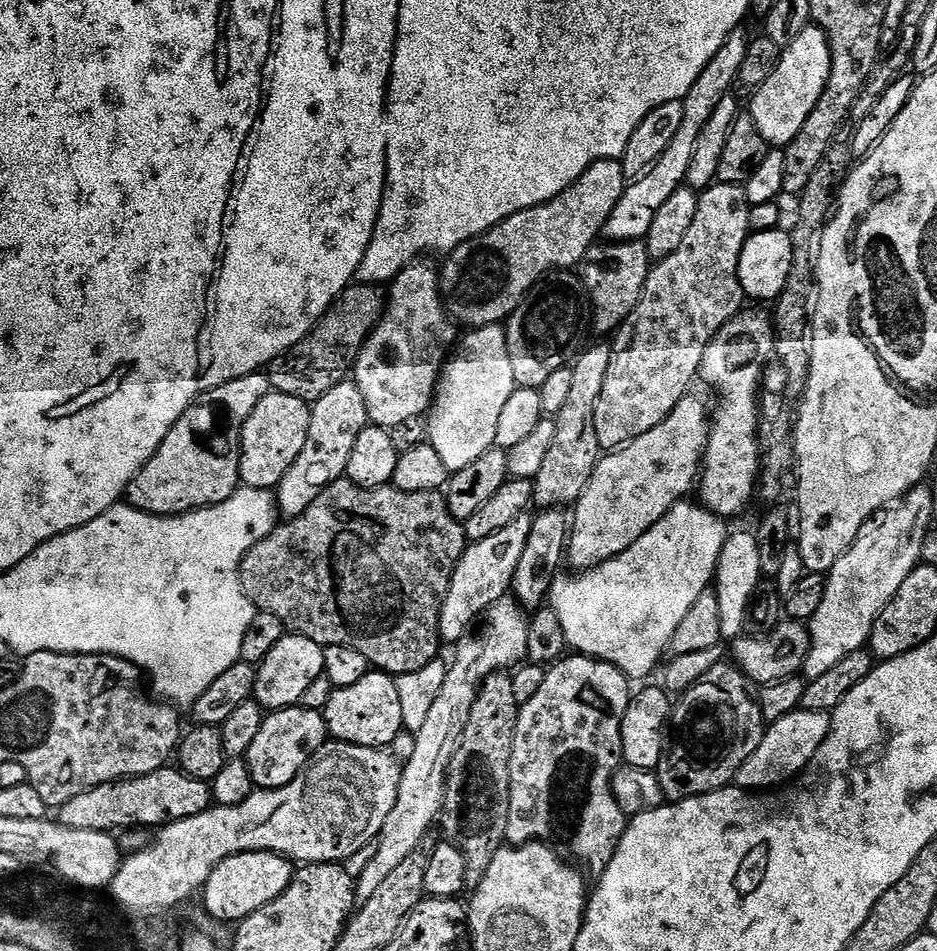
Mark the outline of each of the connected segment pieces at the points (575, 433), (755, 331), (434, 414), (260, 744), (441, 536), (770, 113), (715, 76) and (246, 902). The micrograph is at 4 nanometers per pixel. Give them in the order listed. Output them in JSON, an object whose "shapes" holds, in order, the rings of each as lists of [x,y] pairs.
{"shapes":[[[[608,342],[590,344],[577,355],[571,365],[574,374],[572,388],[571,392],[568,392],[568,401],[554,417],[556,422],[554,443],[546,453],[542,470],[538,470],[536,479],[532,481],[534,504],[540,510],[546,508],[564,510],[575,505],[576,501],[582,498],[590,482],[590,474],[594,474],[596,464],[602,455],[602,449],[598,446],[598,434],[594,430],[594,410],[598,394],[602,394],[602,386],[606,383],[606,370],[610,366],[612,345]]],[[[741,314],[731,320],[706,346],[706,354],[700,363],[699,379],[713,384],[720,391],[721,404],[715,405],[710,416],[708,444],[702,453],[702,467],[698,477],[699,503],[721,518],[740,516],[748,508],[752,496],[757,495],[760,479],[760,400],[756,395],[760,392],[760,364],[764,364],[774,356],[774,324],[764,316],[747,316]]],[[[487,324],[484,328],[471,329],[467,335],[465,340],[463,337],[459,341],[460,356],[453,355],[445,363],[432,407],[426,416],[427,443],[438,450],[449,473],[470,466],[470,462],[475,462],[495,445],[498,417],[510,394],[514,394],[518,387],[510,367],[505,329],[500,324]]],[[[303,706],[269,711],[246,757],[256,788],[281,788],[289,784],[328,739],[323,711],[315,712]]],[[[341,478],[328,485],[328,489],[302,514],[291,517],[287,522],[277,523],[276,527],[262,542],[255,544],[244,556],[240,563],[240,584],[250,602],[259,611],[266,614],[275,614],[284,620],[285,629],[297,636],[310,638],[310,642],[324,648],[330,646],[354,646],[361,654],[366,654],[369,665],[373,669],[386,672],[389,676],[397,678],[406,674],[420,671],[430,661],[441,655],[442,641],[440,639],[440,615],[442,602],[450,590],[452,571],[456,569],[456,561],[462,558],[466,547],[464,525],[450,514],[448,502],[443,491],[438,492],[399,492],[396,488],[385,486],[383,488],[360,488],[347,478]]],[[[809,26],[794,38],[780,53],[778,66],[774,66],[774,74],[762,82],[758,91],[751,93],[752,108],[750,114],[754,118],[754,126],[766,138],[773,149],[782,150],[802,130],[806,118],[810,118],[810,110],[818,106],[818,98],[822,98],[822,90],[826,90],[826,82],[830,78],[832,55],[828,45],[828,34],[823,28]]],[[[741,26],[728,35],[726,42],[722,42],[722,50],[718,50],[718,54],[710,58],[710,66],[706,66],[706,70],[698,74],[698,82],[690,86],[690,94],[686,94],[682,102],[682,126],[678,126],[670,146],[666,146],[666,150],[653,162],[652,167],[625,187],[622,198],[618,198],[618,206],[610,210],[610,218],[606,218],[604,223],[602,236],[605,241],[643,240],[650,230],[650,222],[654,222],[654,214],[658,214],[658,206],[668,201],[670,194],[674,194],[674,190],[678,190],[687,181],[690,157],[694,155],[694,142],[698,142],[698,134],[702,134],[707,120],[714,115],[718,102],[722,102],[722,98],[733,91],[738,70],[746,58],[750,39],[750,33],[746,29],[747,27]]],[[[243,852],[228,856],[204,883],[202,908],[216,922],[245,920],[250,914],[262,910],[262,906],[274,902],[274,898],[278,898],[278,894],[282,894],[286,886],[290,886],[293,875],[293,861],[276,852]]]]}

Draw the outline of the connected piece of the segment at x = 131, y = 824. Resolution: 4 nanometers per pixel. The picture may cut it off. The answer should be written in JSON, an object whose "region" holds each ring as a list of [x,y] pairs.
{"region":[[[165,766],[154,770],[154,774],[106,782],[77,794],[58,810],[58,823],[70,830],[98,830],[111,834],[121,830],[156,830],[182,818],[194,818],[213,804],[209,781],[190,778],[179,767]]]}

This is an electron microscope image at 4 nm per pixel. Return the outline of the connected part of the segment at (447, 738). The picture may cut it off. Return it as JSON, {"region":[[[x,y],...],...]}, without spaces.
{"region":[[[511,594],[503,596],[484,613],[482,617],[484,629],[455,645],[456,661],[452,660],[447,665],[448,673],[442,690],[439,691],[438,698],[435,699],[422,728],[414,733],[416,745],[413,756],[403,761],[398,798],[394,802],[394,810],[390,810],[390,818],[386,818],[380,831],[378,854],[367,863],[366,870],[362,871],[358,879],[358,896],[361,901],[371,898],[374,890],[378,890],[382,882],[386,882],[386,877],[396,867],[402,866],[402,858],[406,858],[420,847],[424,837],[433,831],[432,824],[434,828],[439,821],[444,811],[448,767],[462,738],[462,730],[466,730],[470,706],[474,706],[477,691],[482,682],[490,678],[490,674],[515,669],[528,660],[529,619],[529,613],[518,603],[515,596]]]}

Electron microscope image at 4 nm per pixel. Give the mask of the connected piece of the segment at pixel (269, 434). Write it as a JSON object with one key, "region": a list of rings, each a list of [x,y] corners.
{"region":[[[271,391],[254,406],[254,414],[246,418],[240,431],[240,483],[245,488],[267,488],[274,490],[286,478],[286,470],[298,462],[302,446],[310,434],[309,401],[290,398],[290,394]]]}

